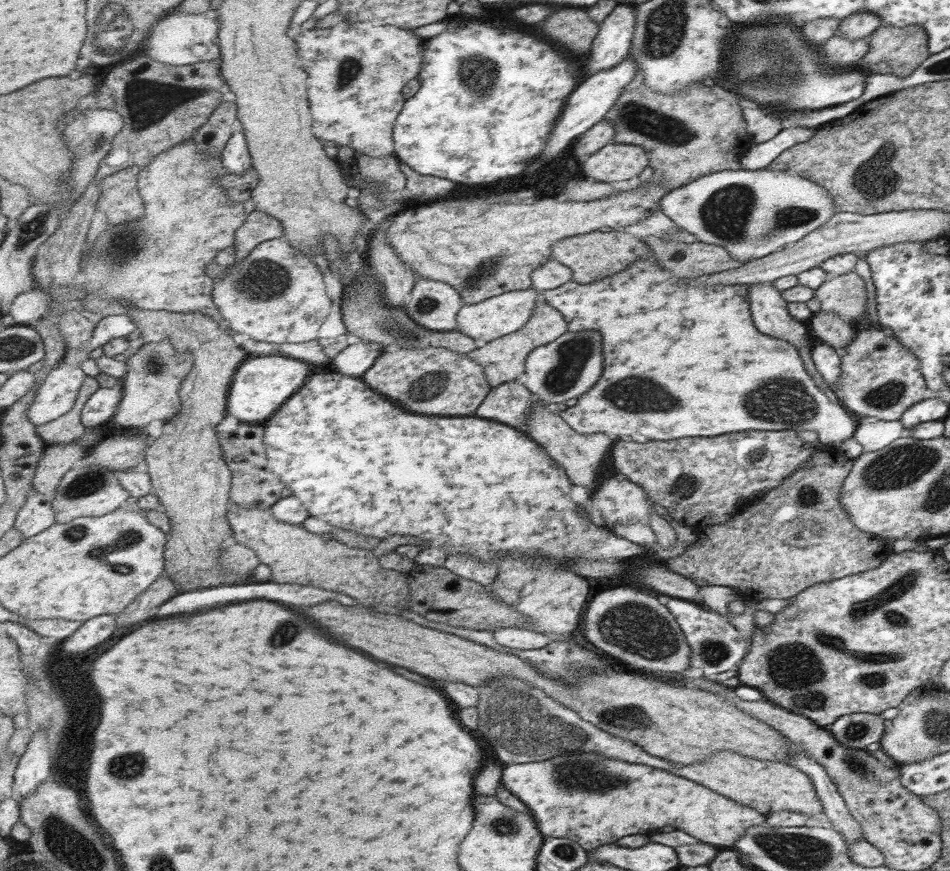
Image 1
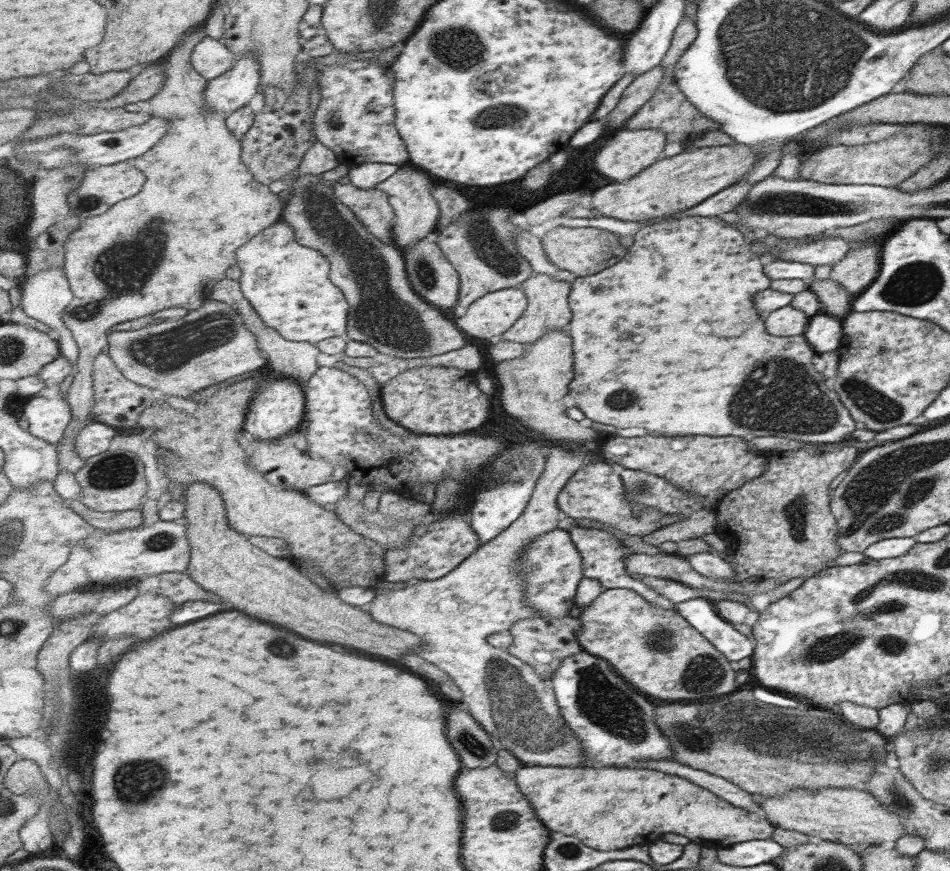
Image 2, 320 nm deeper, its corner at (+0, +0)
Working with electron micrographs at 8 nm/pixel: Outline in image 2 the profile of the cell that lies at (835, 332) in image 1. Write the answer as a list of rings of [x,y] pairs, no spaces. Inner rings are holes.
[[[829,276],[824,279],[814,278],[807,282],[807,288],[818,296],[826,315],[843,319],[851,311],[855,294],[847,292],[843,285],[836,283]]]

